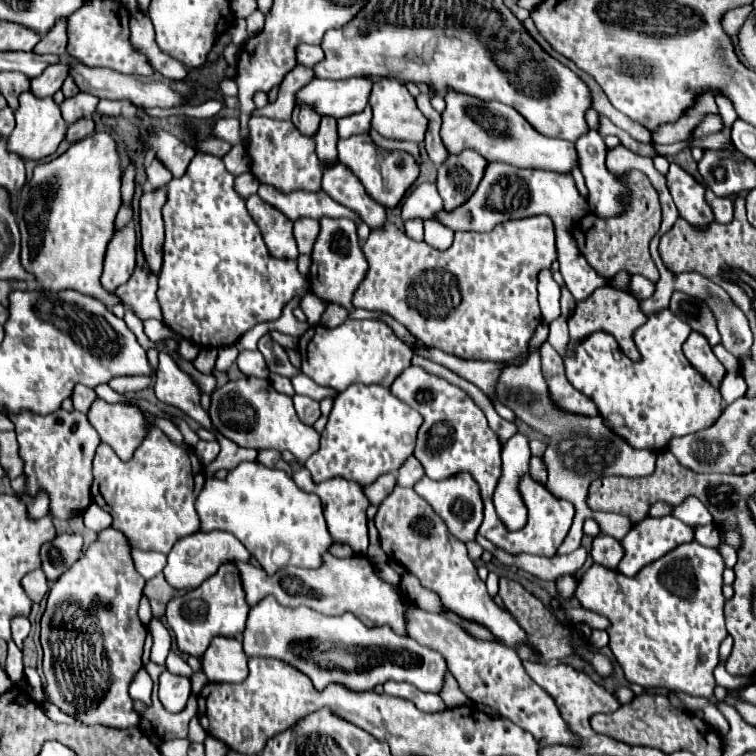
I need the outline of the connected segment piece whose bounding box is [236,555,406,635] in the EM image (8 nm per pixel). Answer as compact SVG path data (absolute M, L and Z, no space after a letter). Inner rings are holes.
M324 555L324 565L318 569L290 567L290 573L276 575L268 575L262 567L242 561L236 561L236 567L240 569L246 601L250 605L256 605L266 595L274 595L284 607L306 605L324 615L344 615L344 611L348 611L354 613L366 627L388 625L396 633L406 635L406 607L402 601L402 589L380 579L372 561L366 555L354 555L350 559Z

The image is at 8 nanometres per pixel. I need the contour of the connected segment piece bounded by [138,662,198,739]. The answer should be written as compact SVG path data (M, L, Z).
M149 662L145 669L149 673L153 681L152 691L152 707L142 709L142 705L138 707L138 711L142 711L154 725L154 731L158 733L160 739L186 739L188 735L188 723L192 717L196 717L198 709L196 709L196 697L180 711L180 713L168 713L158 698L159 676L166 670L165 665L157 665Z

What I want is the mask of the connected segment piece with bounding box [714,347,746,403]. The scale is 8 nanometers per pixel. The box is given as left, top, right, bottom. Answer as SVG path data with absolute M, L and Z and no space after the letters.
M714 347L714 353L726 367L726 375L720 383L720 395L722 395L724 403L732 403L746 393L746 383L744 383L742 375L738 373L738 361L732 353L728 353L724 347Z

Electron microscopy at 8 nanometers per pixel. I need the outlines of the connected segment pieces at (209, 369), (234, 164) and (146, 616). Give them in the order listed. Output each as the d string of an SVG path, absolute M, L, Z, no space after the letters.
M204 347L204 349L200 351L200 355L192 361L192 365L194 365L200 373L214 373L216 355L218 355L218 349L216 349L216 347Z
M243 144L232 146L231 150L223 157L222 160L226 169L230 171L235 177L244 171L250 171L250 159L247 156Z
M144 595L142 596L140 603L139 603L138 616L144 626L148 626L149 621L153 617L149 601L147 597Z

